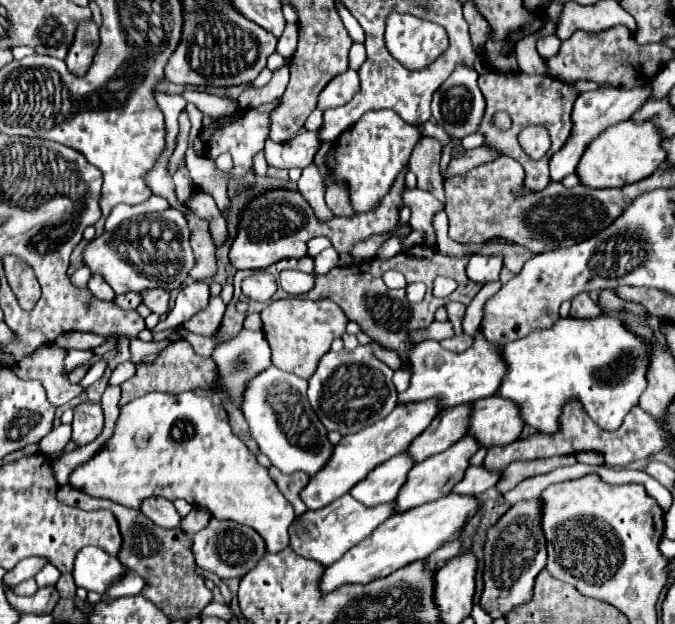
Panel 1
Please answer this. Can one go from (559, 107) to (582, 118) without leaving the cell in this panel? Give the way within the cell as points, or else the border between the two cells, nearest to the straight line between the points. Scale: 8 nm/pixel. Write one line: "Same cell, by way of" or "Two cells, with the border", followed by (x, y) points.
Two cells, with the border (551, 181), (549, 161), (565, 145), (569, 138), (572, 129), (570, 116), (578, 93)

